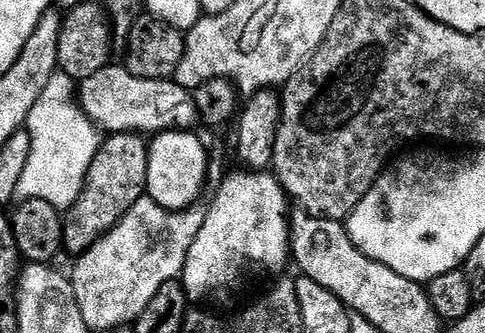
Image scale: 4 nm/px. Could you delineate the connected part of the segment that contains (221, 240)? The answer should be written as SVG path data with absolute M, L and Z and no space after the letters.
M242 172L244 174L232 174L220 187L216 190L216 203L211 207L207 207L204 223L198 232L198 236L194 240L194 244L188 253L188 259L184 265L182 275L182 289L185 295L191 296L193 299L204 298L208 294L208 290L228 290L232 286L232 282L239 280L241 274L252 274L257 270L260 274L276 274L284 265L289 265L290 262L290 207L289 199L286 197L283 188L280 186L280 181L276 179L275 173L272 172Z

